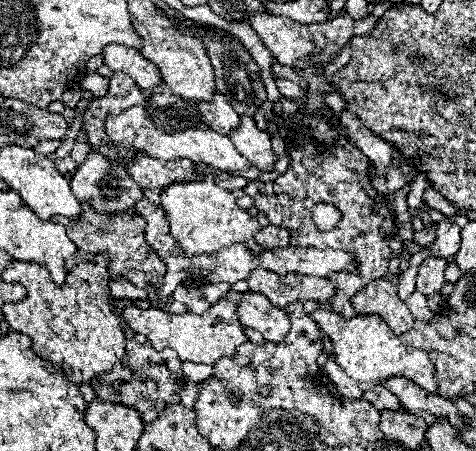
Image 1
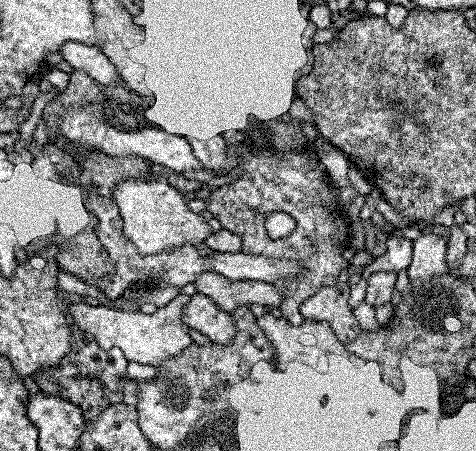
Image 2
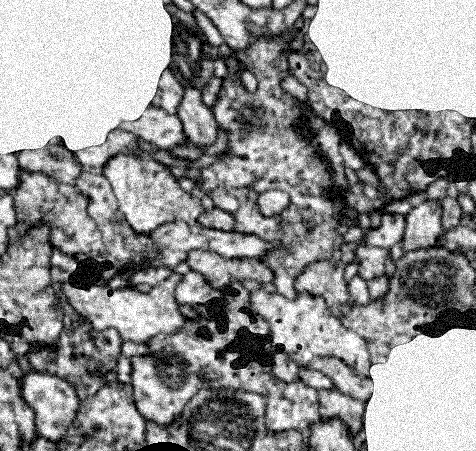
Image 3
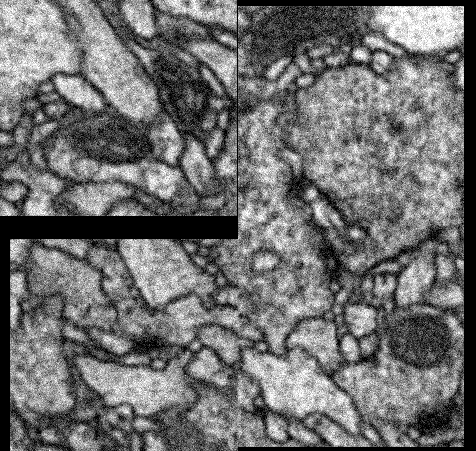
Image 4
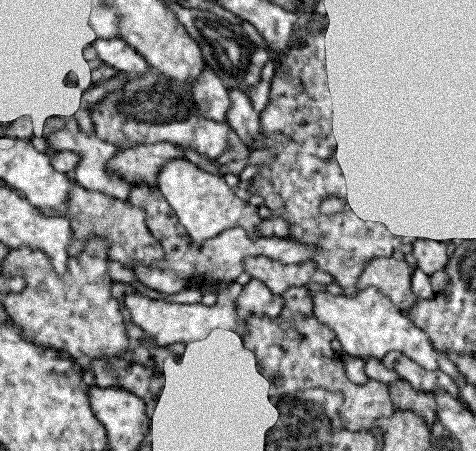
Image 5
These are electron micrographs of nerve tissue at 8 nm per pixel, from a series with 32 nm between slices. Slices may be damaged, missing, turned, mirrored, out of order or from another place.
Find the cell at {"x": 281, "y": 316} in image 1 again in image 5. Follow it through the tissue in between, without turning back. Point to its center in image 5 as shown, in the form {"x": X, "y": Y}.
{"x": 256, "y": 297}

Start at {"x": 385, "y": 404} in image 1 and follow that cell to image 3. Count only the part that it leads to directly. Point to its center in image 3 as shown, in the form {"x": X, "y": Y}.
{"x": 318, "y": 381}

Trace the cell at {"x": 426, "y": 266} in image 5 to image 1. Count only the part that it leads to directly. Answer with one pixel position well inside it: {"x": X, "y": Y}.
{"x": 430, "y": 278}

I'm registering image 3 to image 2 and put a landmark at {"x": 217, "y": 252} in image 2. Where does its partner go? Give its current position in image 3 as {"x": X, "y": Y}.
{"x": 211, "y": 230}

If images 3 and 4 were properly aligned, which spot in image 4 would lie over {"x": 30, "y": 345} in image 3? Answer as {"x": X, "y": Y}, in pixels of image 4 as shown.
{"x": 44, "y": 420}

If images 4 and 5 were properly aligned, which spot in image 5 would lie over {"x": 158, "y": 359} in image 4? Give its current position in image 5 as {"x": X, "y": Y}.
{"x": 208, "y": 294}

